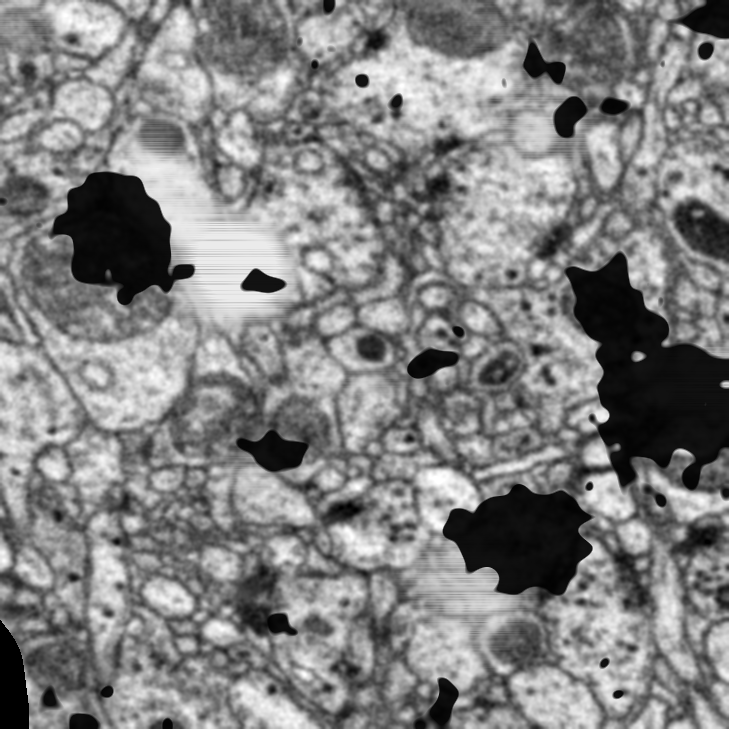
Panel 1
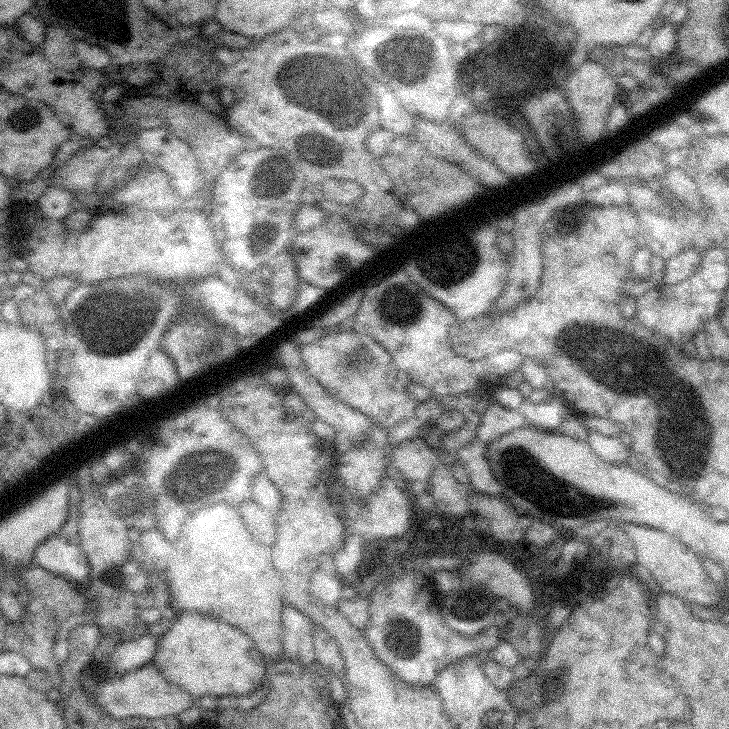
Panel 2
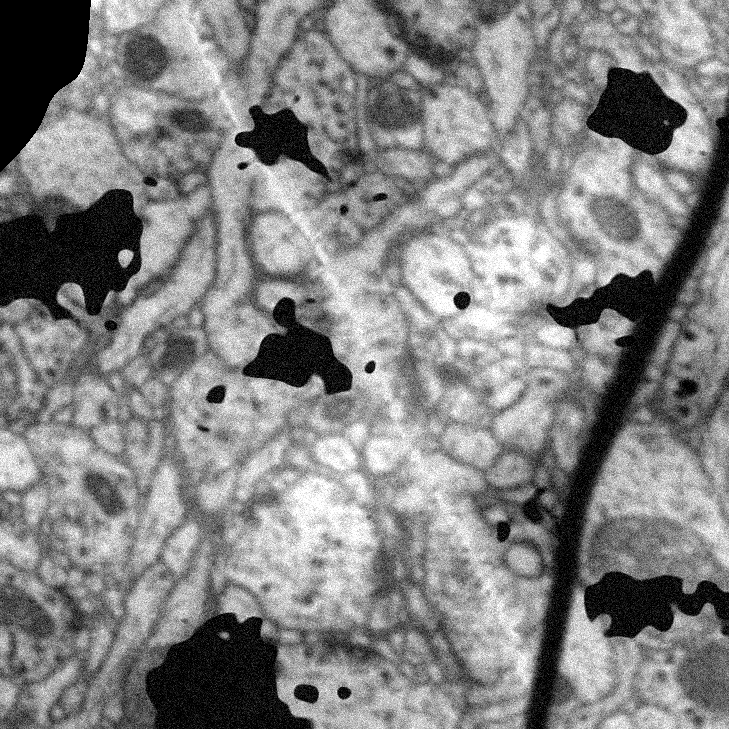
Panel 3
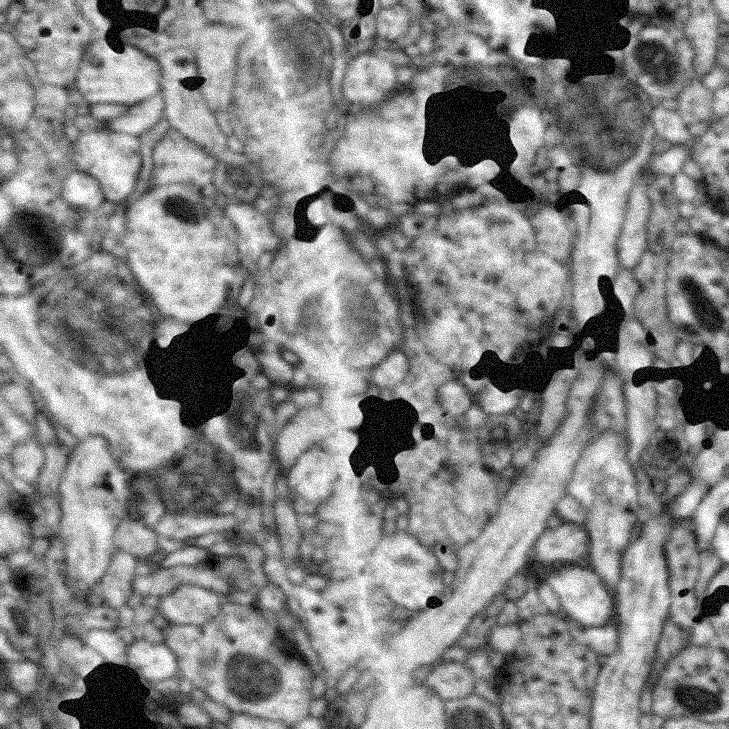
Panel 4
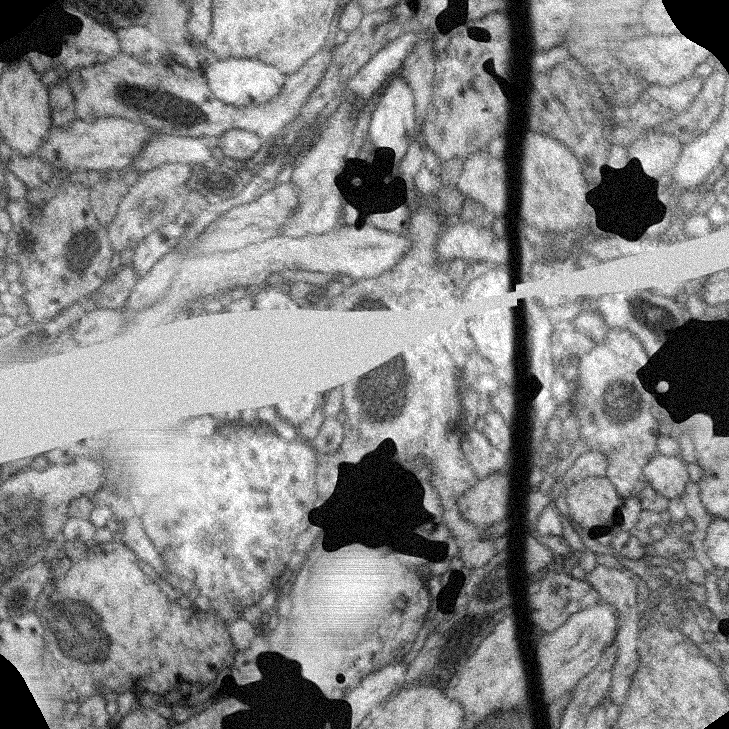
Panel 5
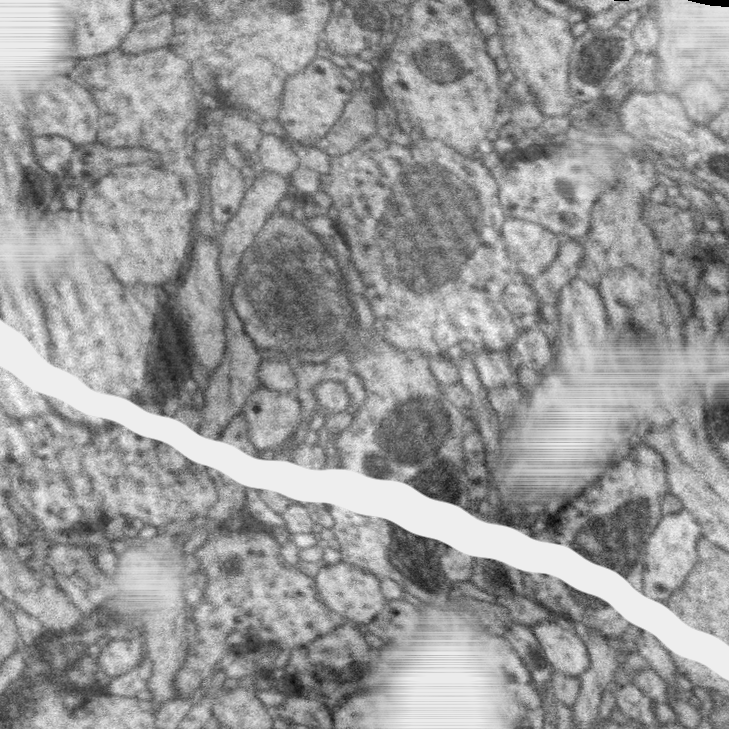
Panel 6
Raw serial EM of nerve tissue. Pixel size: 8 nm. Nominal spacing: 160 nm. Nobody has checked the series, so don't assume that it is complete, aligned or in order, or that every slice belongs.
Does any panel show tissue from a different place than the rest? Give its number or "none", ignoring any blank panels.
2

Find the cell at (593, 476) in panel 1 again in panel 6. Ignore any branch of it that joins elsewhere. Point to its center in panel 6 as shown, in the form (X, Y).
(568, 654)

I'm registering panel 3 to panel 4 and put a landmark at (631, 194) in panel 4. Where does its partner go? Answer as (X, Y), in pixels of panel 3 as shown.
(153, 627)

